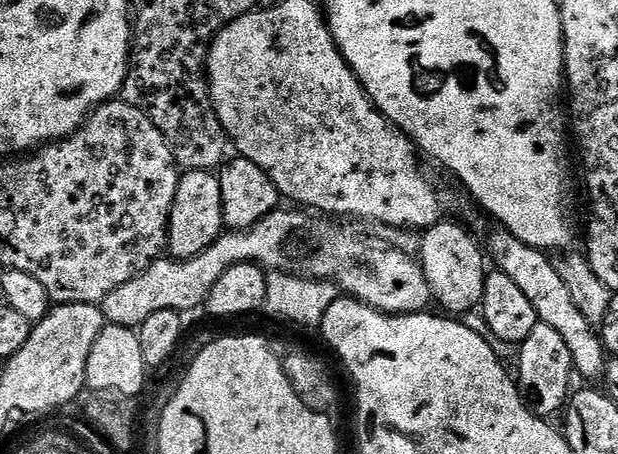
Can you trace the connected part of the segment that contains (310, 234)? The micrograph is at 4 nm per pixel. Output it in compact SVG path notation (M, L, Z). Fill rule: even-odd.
M299 208L287 209L291 210L274 210L248 230L220 234L216 242L196 258L181 262L160 257L148 270L121 284L121 288L113 288L113 292L105 296L101 304L104 319L110 325L135 330L149 320L153 312L198 311L206 303L213 284L217 284L229 268L242 262L253 262L271 272L293 274L308 280L330 280L344 295L356 298L382 314L421 314L430 307L427 305L432 305L431 289L423 275L423 267L410 253L394 245L386 246L375 238L358 238L353 231L338 226L343 225L338 221Z

